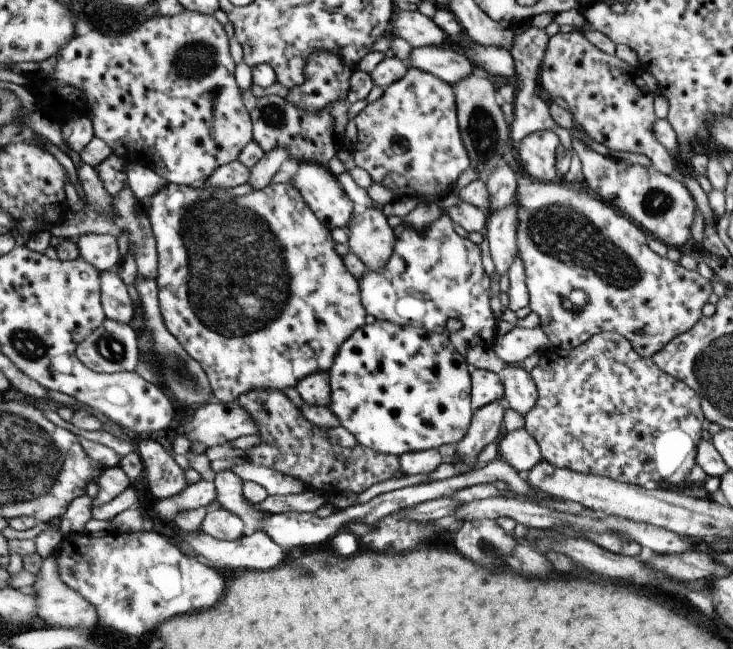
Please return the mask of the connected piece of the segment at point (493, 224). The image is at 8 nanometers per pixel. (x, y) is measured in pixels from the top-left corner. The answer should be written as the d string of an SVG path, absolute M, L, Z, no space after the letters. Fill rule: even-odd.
M516 202L508 204L506 208L502 208L488 214L487 224L484 229L484 236L488 240L489 250L495 270L501 275L509 270L512 262L518 255L516 243L516 230L518 225L518 205Z

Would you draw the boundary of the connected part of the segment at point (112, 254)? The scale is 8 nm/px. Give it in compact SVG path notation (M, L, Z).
M87 233L78 238L77 246L84 260L92 264L101 274L111 268L118 268L122 261L114 236Z

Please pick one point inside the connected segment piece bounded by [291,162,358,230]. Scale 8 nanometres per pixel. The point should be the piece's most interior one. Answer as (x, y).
(320, 189)

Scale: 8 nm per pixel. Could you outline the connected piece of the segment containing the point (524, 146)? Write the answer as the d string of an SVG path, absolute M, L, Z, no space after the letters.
M546 129L528 134L516 148L518 167L533 180L560 180L556 172L556 150L560 145L560 138L554 131Z

